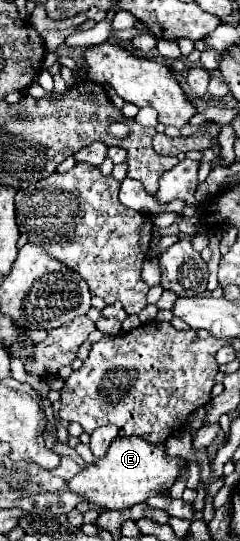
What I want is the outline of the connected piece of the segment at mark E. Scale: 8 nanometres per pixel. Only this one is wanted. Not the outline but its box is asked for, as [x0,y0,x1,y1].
[67,437,183,509]

